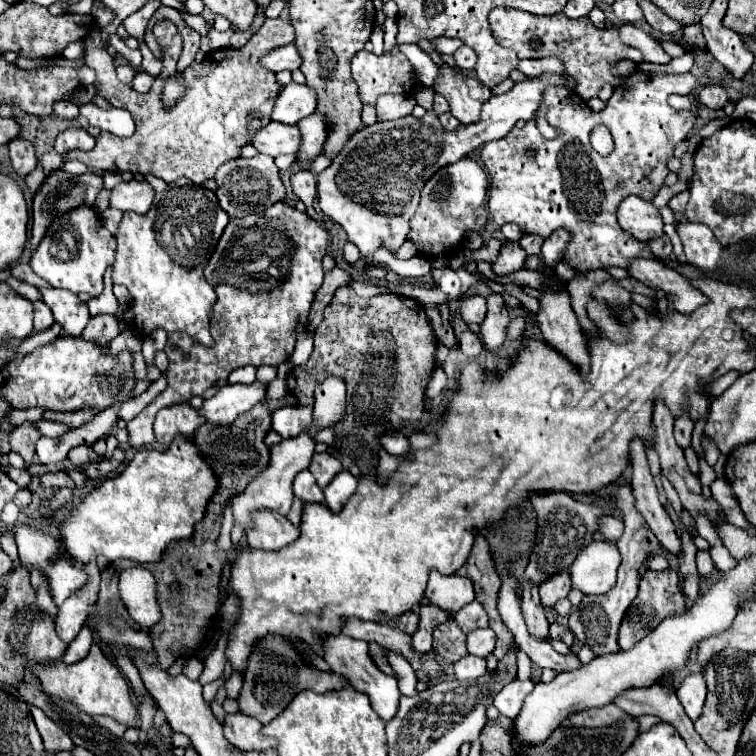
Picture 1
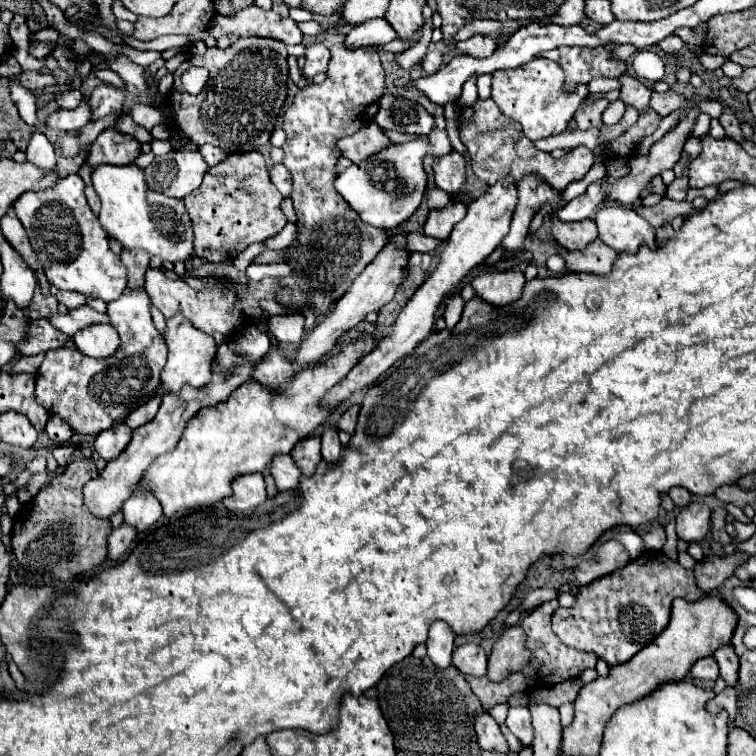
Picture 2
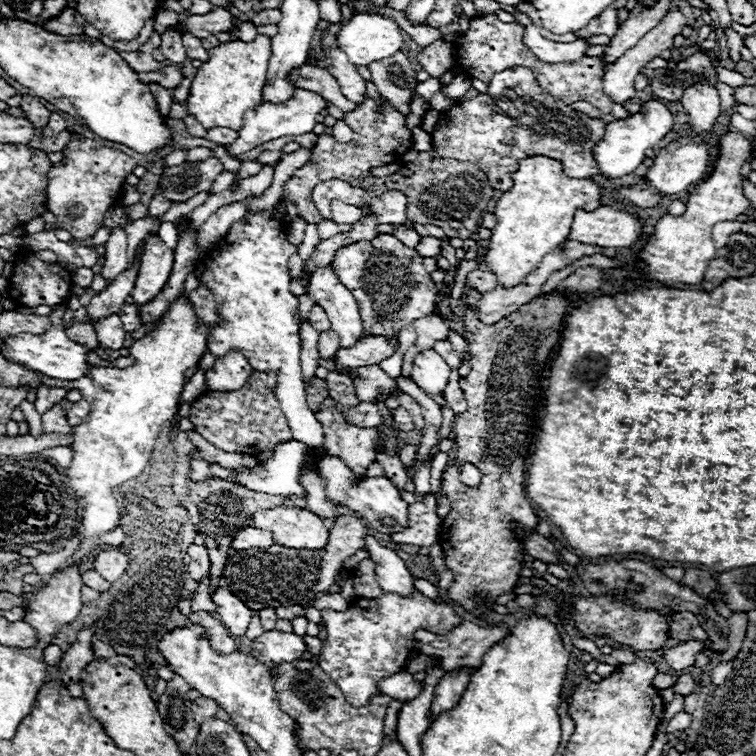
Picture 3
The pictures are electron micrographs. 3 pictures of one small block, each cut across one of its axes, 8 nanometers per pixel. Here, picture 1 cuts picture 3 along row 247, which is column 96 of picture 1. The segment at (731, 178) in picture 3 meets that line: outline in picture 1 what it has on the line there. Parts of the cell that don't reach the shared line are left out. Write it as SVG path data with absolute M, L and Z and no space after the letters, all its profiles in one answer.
M96 644L92 646L88 658L84 658L82 662L76 662L72 666L64 666L62 662L56 662L56 666L36 666L36 676L40 678L42 688L48 696L58 696L66 702L72 702L84 714L90 714L90 716L104 714L104 716L110 716L128 728L140 726L140 714L132 702L126 678L102 654L102 650Z

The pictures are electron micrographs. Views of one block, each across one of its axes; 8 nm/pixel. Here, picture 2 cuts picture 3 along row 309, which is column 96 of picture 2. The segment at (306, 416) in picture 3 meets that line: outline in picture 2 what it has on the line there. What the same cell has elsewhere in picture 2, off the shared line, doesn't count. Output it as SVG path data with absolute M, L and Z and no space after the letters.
M70 174L50 190L24 192L14 202L14 212L24 224L52 286L94 296L104 302L120 298L126 288L126 270L120 258L110 250L108 236L92 214L84 196L84 182L78 174Z

